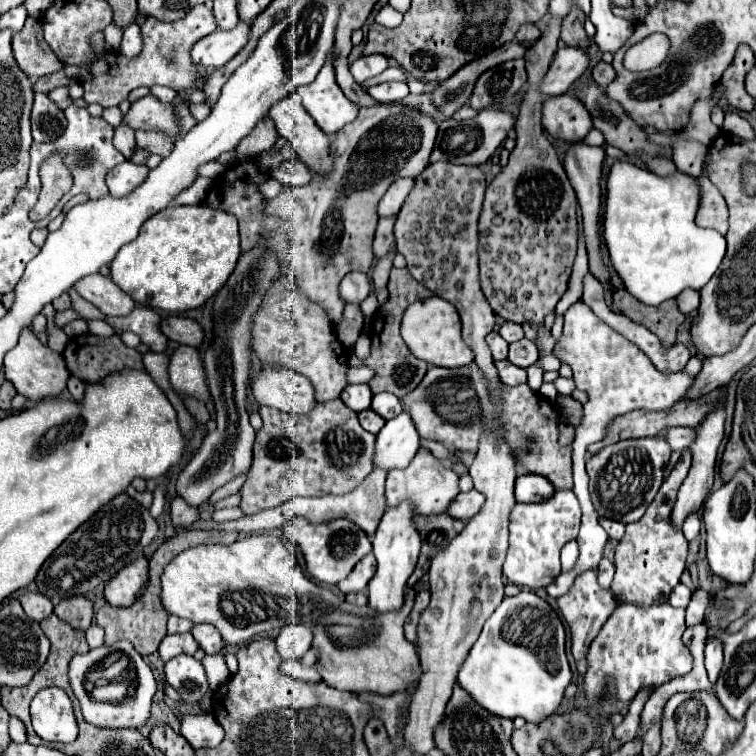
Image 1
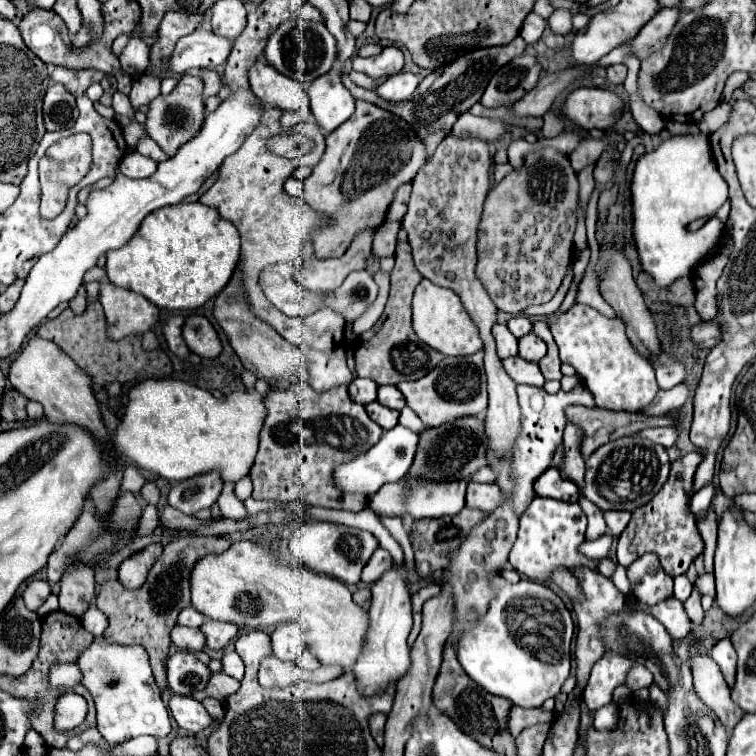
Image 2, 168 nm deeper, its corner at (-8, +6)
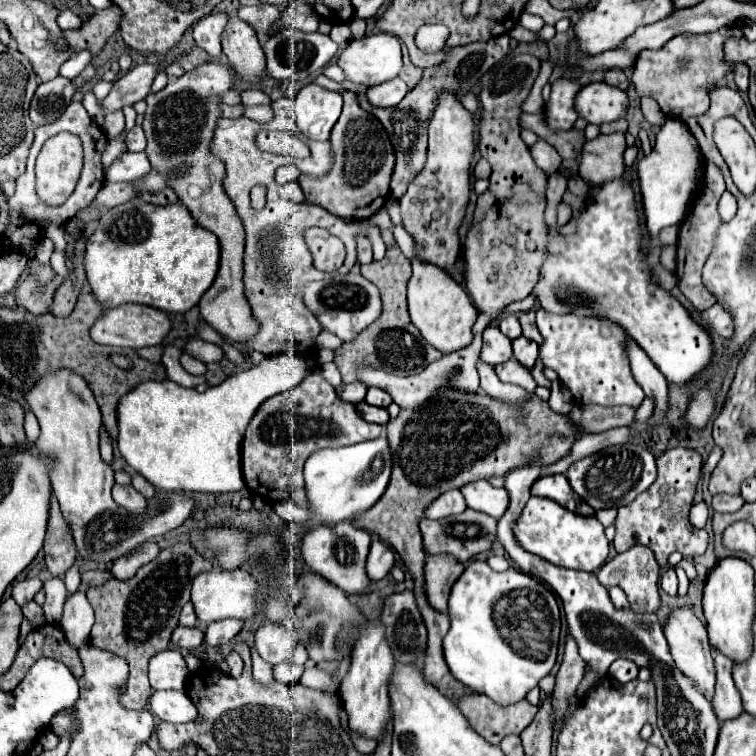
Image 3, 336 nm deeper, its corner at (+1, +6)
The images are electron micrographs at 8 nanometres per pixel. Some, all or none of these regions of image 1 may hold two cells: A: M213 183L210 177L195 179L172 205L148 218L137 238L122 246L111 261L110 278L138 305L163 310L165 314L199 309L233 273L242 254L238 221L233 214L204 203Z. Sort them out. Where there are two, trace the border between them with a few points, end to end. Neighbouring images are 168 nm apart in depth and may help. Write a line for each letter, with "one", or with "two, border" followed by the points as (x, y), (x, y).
A: two, border (203, 203), (178, 203), (172, 205)

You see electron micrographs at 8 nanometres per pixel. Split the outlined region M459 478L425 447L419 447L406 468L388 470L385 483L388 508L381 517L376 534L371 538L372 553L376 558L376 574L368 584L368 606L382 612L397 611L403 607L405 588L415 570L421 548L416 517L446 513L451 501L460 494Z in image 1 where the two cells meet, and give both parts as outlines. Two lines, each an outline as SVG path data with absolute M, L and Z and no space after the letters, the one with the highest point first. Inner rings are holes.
M419 447L419 450L406 468L389 469L386 478L386 505L391 507L408 499L415 505L418 515L446 513L451 501L460 494L459 476L448 469L445 463L438 460L429 449Z
M408 499L385 509L372 537L372 553L376 558L376 574L367 589L366 604L382 612L397 611L403 607L405 588L418 562L421 537L416 526L418 514Z

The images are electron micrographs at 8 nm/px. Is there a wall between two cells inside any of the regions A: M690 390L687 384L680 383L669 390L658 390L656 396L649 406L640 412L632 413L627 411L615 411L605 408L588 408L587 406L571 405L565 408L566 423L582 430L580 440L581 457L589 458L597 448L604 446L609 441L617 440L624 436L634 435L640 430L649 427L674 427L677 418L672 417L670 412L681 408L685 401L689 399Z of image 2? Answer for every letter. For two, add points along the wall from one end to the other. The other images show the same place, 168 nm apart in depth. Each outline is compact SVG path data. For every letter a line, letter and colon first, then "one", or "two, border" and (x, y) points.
A: two, border (639, 412), (651, 416), (669, 415)

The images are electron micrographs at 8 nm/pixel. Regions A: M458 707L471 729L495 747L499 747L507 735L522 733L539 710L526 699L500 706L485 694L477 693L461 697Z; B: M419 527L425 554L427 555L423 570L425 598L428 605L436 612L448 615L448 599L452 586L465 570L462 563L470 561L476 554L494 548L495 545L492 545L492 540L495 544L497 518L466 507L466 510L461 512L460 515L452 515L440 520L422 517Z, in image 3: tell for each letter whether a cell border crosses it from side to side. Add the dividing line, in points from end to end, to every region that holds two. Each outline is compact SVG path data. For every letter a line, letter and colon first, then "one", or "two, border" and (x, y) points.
A: one
B: two, border (427, 556), (443, 553), (451, 554), (461, 563)

